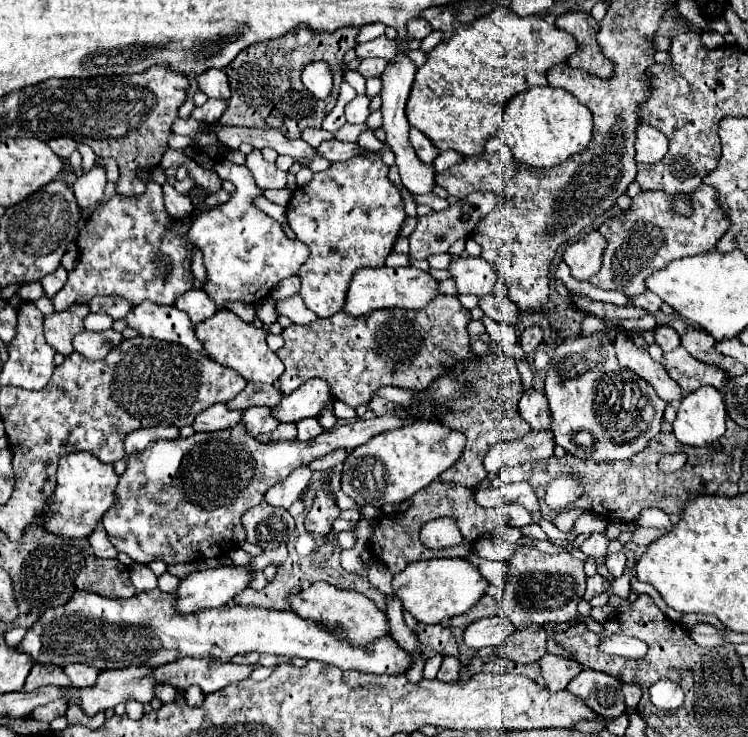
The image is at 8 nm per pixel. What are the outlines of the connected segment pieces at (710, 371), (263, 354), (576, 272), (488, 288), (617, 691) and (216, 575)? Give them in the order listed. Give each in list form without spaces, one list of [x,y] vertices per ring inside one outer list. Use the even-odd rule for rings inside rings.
[[[684,347],[664,353],[664,365],[668,367],[668,373],[680,381],[684,393],[692,393],[702,385],[722,389],[730,381],[724,369],[694,359],[688,351],[684,351]]]
[[[218,309],[214,317],[202,321],[196,325],[196,337],[206,347],[208,355],[238,371],[246,381],[252,383],[274,383],[284,373],[284,363],[278,359],[278,355],[266,345],[266,331],[254,327],[252,323],[242,321],[238,315],[234,315],[228,309]]]
[[[590,231],[582,239],[566,245],[564,261],[570,273],[578,281],[588,281],[602,267],[602,255],[606,249],[606,239],[598,231]]]
[[[458,257],[448,267],[452,279],[458,285],[458,293],[472,293],[472,295],[490,295],[498,281],[496,269],[484,261],[482,257]]]
[[[584,669],[568,683],[566,689],[578,695],[590,709],[594,709],[604,719],[616,719],[626,709],[622,681],[608,673]]]
[[[242,565],[234,567],[214,567],[202,569],[180,579],[174,593],[176,611],[180,615],[190,615],[200,609],[212,609],[226,605],[236,593],[248,587],[250,573]]]

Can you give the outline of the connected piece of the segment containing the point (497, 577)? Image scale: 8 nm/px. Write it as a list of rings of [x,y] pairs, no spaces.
[[[474,549],[468,551],[468,561],[472,565],[476,565],[480,569],[480,575],[488,581],[488,583],[494,583],[494,585],[504,585],[504,579],[508,575],[508,561],[488,561],[488,559],[482,559],[474,553]]]

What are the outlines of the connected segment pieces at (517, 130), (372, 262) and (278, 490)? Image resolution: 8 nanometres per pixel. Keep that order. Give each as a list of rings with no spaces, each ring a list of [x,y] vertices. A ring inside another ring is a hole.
[[[550,85],[532,87],[508,101],[498,131],[520,163],[550,169],[588,147],[592,141],[592,113],[568,91]]]
[[[380,153],[358,155],[348,161],[334,161],[326,171],[314,173],[312,181],[304,187],[298,187],[288,203],[288,225],[296,233],[296,237],[308,245],[310,257],[298,269],[300,277],[300,297],[306,307],[312,309],[318,317],[330,317],[342,311],[346,293],[352,281],[352,275],[364,267],[380,267],[390,255],[396,237],[400,235],[400,227],[406,219],[404,201],[400,189],[388,179],[388,165],[384,165]]]
[[[300,467],[296,471],[292,471],[284,481],[276,483],[272,489],[266,491],[264,499],[268,503],[274,503],[276,507],[284,507],[290,509],[290,505],[302,497],[302,493],[306,491],[308,483],[312,477],[312,469],[310,467]]]

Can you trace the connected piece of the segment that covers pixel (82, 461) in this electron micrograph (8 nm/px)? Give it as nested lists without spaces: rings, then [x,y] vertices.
[[[68,453],[60,459],[56,471],[56,487],[52,495],[44,501],[44,509],[40,511],[42,527],[52,535],[78,539],[88,537],[108,507],[114,503],[114,489],[118,483],[118,475],[114,473],[112,465],[104,465],[92,453]]]

